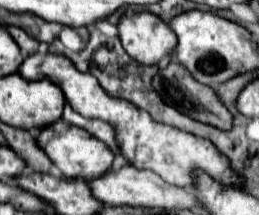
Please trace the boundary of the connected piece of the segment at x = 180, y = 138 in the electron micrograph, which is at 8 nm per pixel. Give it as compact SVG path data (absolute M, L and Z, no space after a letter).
M32 54L28 56L22 66L20 66L20 76L26 80L42 80L50 78L50 82L58 84L68 100L68 104L82 114L84 118L98 118L114 126L116 138L118 138L118 148L120 154L134 166L138 168L148 168L154 170L162 180L186 188L194 188L194 182L190 182L190 170L202 170L210 174L210 178L218 178L218 182L226 182L226 186L240 186L242 188L242 178L234 178L234 170L230 170L230 164L226 162L224 154L218 154L218 148L212 146L210 140L198 138L190 132L178 130L168 124L154 122L146 110L138 110L132 102L128 104L126 100L112 98L108 96L98 80L92 74L76 70L76 66L66 58L66 56L56 56L56 54Z

